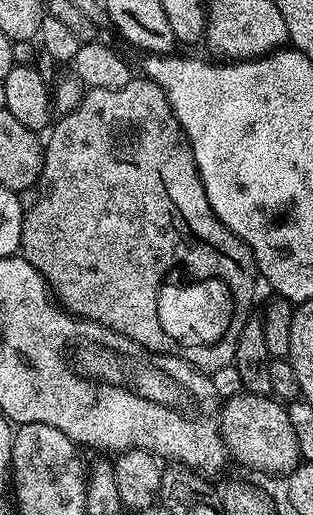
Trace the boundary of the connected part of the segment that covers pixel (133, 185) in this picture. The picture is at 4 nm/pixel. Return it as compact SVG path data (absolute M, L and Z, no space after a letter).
M133 76L129 84L114 91L90 89L86 93L85 99L79 104L79 108L75 108L70 114L60 115L52 123L48 134L49 142L47 138L44 143L45 166L41 170L39 183L41 195L35 208L25 211L20 253L45 277L45 282L55 295L56 301L69 313L76 314L79 318L85 318L88 322L98 322L101 326L106 326L107 329L120 334L125 330L129 332L127 288L133 288L141 282L157 282L157 324L159 324L161 332L169 338L169 348L171 348L171 340L173 340L173 351L169 355L179 358L179 352L181 352L182 358L185 348L189 348L189 350L193 348L197 352L193 354L195 360L191 360L191 366L203 372L203 364L196 364L197 354L201 348L197 342L203 342L203 338L209 340L209 330L201 332L201 336L199 336L201 340L197 340L197 328L199 330L203 328L199 320L205 320L205 328L217 328L218 336L219 330L222 330L229 346L236 344L239 340L239 332L243 332L243 324L251 316L253 289L257 286L259 275L249 245L239 236L232 234L215 216L215 212L207 200L207 192L203 188L203 180L199 176L199 168L195 164L195 156L191 152L189 141L185 138L183 128L163 92L163 88L159 88L159 84L155 84L152 78Z

